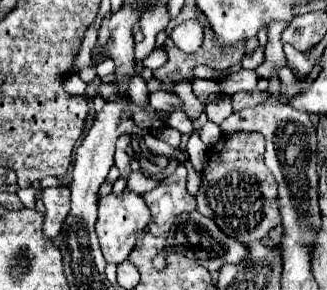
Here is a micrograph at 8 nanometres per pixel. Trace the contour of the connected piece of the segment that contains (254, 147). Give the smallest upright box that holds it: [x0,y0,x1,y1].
[195,133,281,245]

